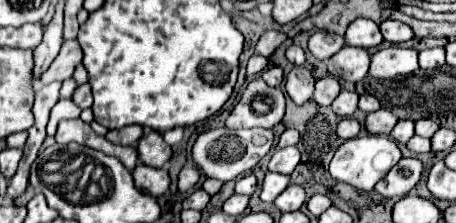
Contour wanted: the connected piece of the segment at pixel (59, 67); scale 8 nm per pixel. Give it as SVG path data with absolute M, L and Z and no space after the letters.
M67 40L63 44L63 48L59 50L57 58L53 60L53 64L49 66L49 70L41 76L41 82L49 84L49 82L55 82L55 80L63 82L65 78L71 78L75 66L81 60L83 60L83 52L79 48L79 42L77 40Z

